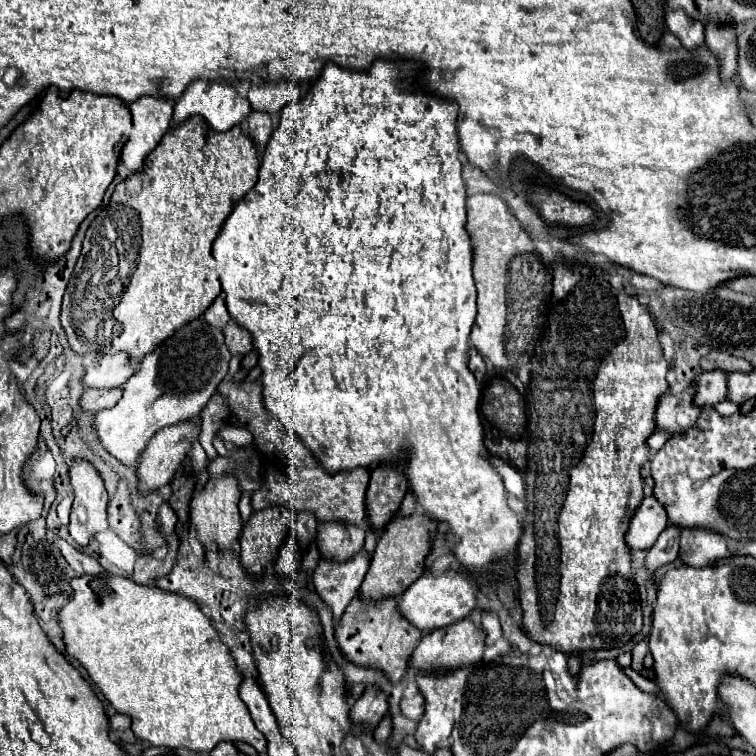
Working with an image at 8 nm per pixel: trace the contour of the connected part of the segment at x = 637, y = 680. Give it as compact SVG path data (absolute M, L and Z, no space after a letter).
M628 668L628 674L630 674L630 680L640 688L640 690L644 690L644 692L654 692L654 694L658 694L658 686L652 682L652 680L648 680L648 678L644 678L644 676L640 676L638 672L634 672L632 668Z

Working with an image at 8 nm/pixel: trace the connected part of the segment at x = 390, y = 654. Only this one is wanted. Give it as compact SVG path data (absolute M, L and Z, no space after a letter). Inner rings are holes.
M356 596L348 604L342 620L336 626L336 642L342 656L358 668L380 670L392 682L400 682L404 678L408 668L408 658L416 648L418 640L422 638L420 630L408 624L408 620L404 620L396 612L396 602L398 598L366 604Z

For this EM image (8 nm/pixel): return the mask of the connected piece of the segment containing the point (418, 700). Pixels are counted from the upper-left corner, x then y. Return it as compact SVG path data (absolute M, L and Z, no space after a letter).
M414 694L412 698L402 698L400 712L408 720L420 720L424 712L424 698L420 694Z

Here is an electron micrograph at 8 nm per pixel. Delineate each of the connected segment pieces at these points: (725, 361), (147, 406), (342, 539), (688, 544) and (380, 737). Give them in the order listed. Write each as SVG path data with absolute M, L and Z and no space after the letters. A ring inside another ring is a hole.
M712 350L708 356L704 356L700 360L700 366L706 372L722 370L726 374L732 374L732 372L752 372L754 370L746 360L736 358L736 356L730 356L728 352L716 352L716 350Z
M204 318L192 320L140 362L138 372L134 372L124 384L122 398L114 408L102 410L94 416L92 426L98 442L124 466L136 464L138 456L158 430L200 416L208 400L216 394L218 384L224 380L228 362L230 352L224 344L224 334L218 328L208 326Z
M338 522L318 524L316 544L320 558L324 556L334 562L348 562L348 558L352 558L364 546L364 536L364 528L348 528L346 524L340 526Z
M684 530L680 534L678 558L686 566L704 568L728 556L730 552L726 548L726 540L720 534L714 534L710 530Z
M386 714L380 724L374 730L374 738L379 744L384 744L392 734L392 720L389 714Z

